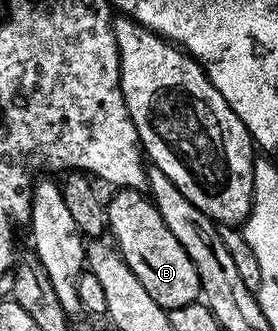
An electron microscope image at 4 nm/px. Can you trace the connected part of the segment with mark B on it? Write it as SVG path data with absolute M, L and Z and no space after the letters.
M117 189L113 194L116 195L106 202L106 226L110 234L112 230L111 241L130 272L138 276L138 284L150 292L150 300L167 311L197 301L201 297L198 268L194 268L194 260L186 256L186 248L178 244L174 232L166 228L166 220L162 220L156 203L139 190Z

